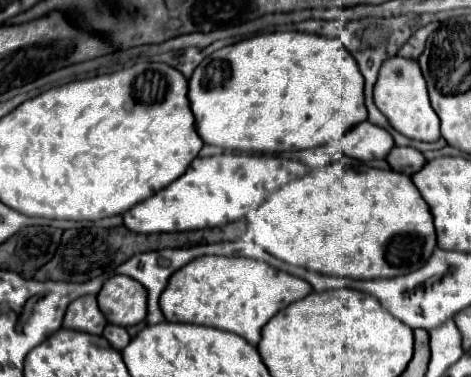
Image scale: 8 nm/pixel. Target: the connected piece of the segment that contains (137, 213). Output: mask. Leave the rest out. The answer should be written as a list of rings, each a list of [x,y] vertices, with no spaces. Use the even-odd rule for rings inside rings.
[[[217,154],[209,158],[195,158],[181,178],[171,182],[165,190],[153,194],[153,198],[139,202],[133,210],[127,210],[123,214],[123,222],[131,232],[141,234],[223,226],[243,218],[269,194],[307,172],[309,168],[295,158],[277,158],[267,154]]]

